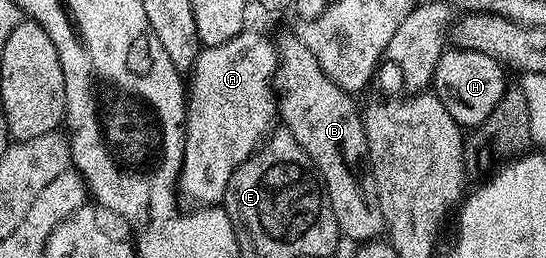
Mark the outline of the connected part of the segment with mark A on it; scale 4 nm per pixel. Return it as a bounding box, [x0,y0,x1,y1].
[177,31,278,207]

